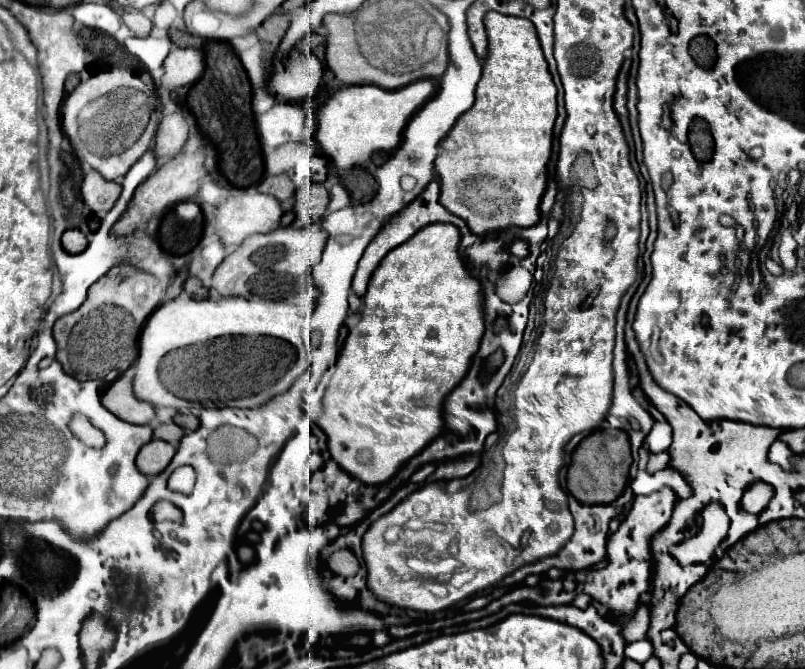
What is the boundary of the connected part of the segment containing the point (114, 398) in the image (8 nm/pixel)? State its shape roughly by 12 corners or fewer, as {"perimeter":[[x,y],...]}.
{"perimeter":[[134,366],[102,396],[102,404],[130,424],[150,424],[154,406],[132,392]]}

